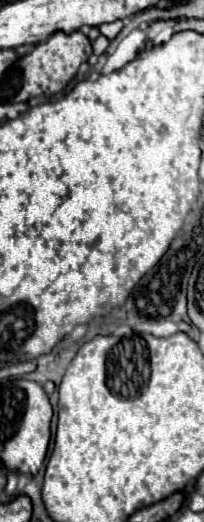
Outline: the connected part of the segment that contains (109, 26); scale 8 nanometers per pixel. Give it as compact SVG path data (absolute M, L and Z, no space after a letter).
M114 21L114 23L106 23L106 25L100 25L98 29L100 29L100 33L108 39L108 41L114 41L116 39L116 35L122 31L122 21Z

